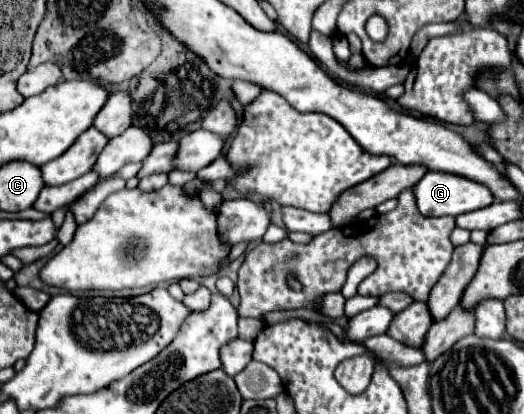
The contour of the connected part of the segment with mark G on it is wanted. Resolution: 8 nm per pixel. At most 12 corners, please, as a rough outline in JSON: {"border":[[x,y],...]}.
{"border":[[429,171],[413,187],[427,217],[457,217],[495,201],[461,175]]}

